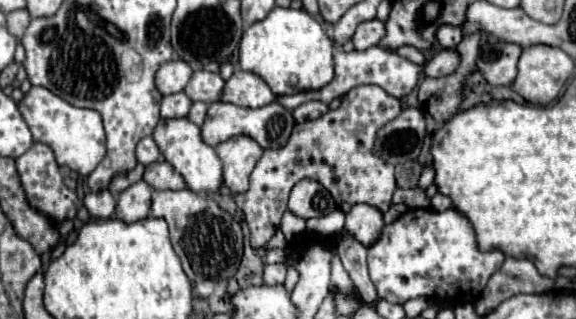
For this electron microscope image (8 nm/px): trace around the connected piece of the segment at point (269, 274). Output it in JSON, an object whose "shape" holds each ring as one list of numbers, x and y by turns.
{"shape":[[282,263,278,265,264,265,264,271,262,271,262,277,264,277,264,283,266,285,278,285,278,283,284,283,284,277,286,277,286,267]]}

